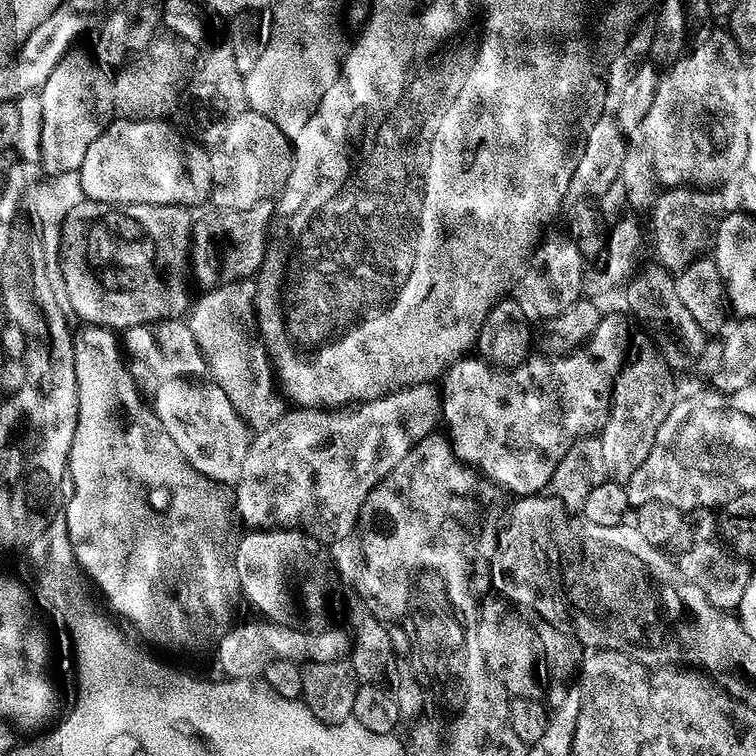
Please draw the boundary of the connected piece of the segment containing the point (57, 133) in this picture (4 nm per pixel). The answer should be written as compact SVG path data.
M76 49L61 57L38 91L42 104L40 166L49 175L79 171L88 145L108 128L115 115L113 77L89 53Z

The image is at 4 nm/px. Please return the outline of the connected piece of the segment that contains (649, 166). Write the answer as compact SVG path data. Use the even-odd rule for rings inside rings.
M723 27L704 28L680 59L667 65L665 72L668 73L656 81L654 103L646 118L642 118L642 123L636 129L626 133L626 156L622 158L618 184L624 187L634 207L651 205L661 190L685 186L696 190L719 189L726 178L731 178L739 168L747 165L754 94L750 90L749 65L744 64L744 59L745 55Z

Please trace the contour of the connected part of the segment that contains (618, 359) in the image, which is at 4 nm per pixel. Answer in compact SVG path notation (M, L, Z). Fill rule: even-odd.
M616 312L610 313L609 316L608 313L601 315L592 337L584 341L576 351L567 353L562 357L545 358L543 355L536 354L525 360L517 368L504 371L492 368L490 364L479 358L473 358L473 360L468 360L472 358L461 358L457 360L442 377L442 420L445 425L448 423L446 435L452 441L452 449L456 451L456 456L466 464L477 469L484 479L491 480L497 488L505 493L516 492L515 495L517 497L534 496L541 493L551 483L552 475L558 466L558 462L562 462L562 458L570 449L577 447L580 441L576 440L590 435L591 432L592 435L599 433L604 426L604 420L608 416L608 410L612 403L612 384L615 382L621 368L624 367L626 357L629 355L629 353L627 354L629 317L627 315L624 316L619 316Z

